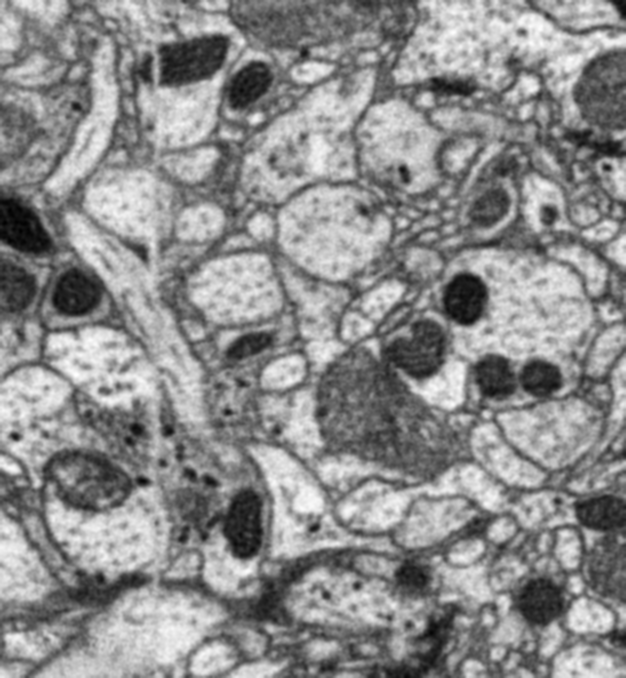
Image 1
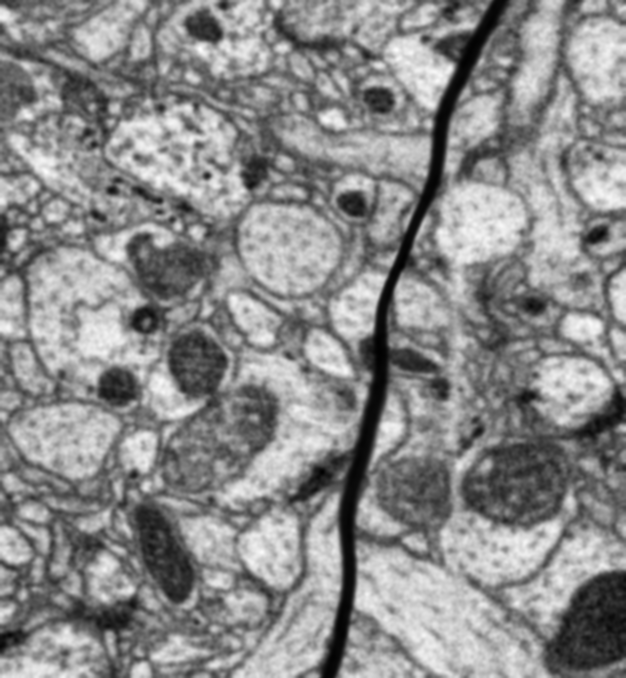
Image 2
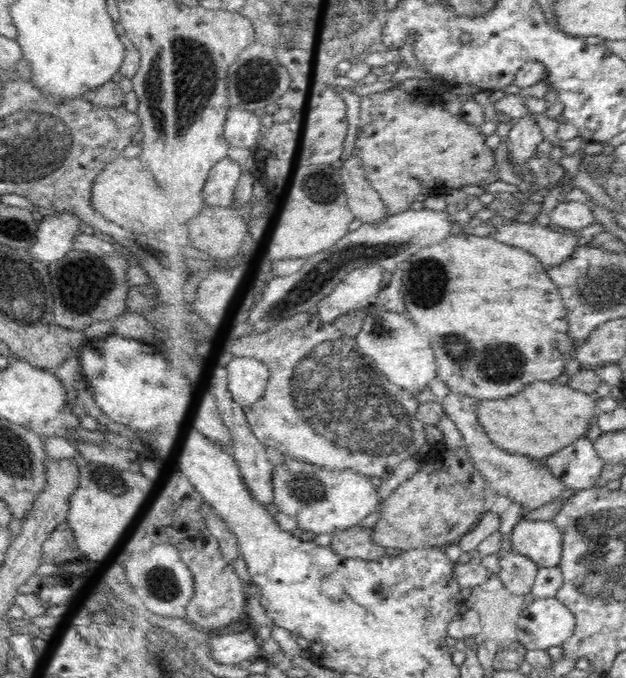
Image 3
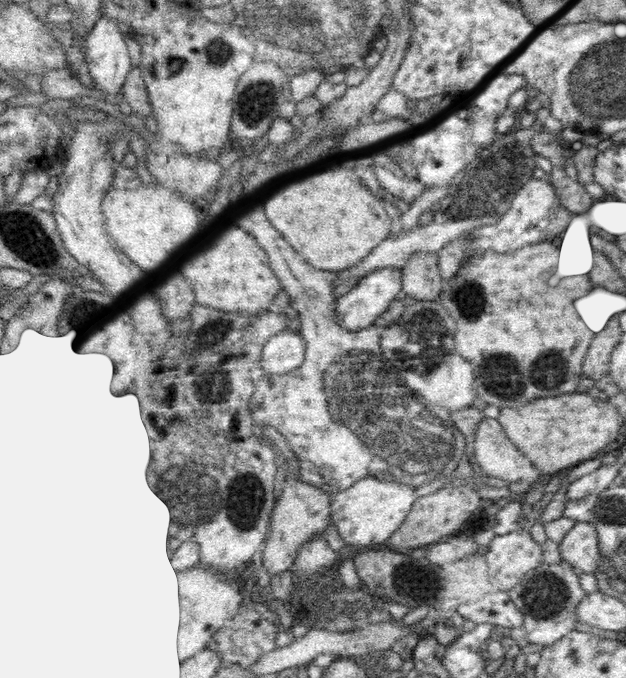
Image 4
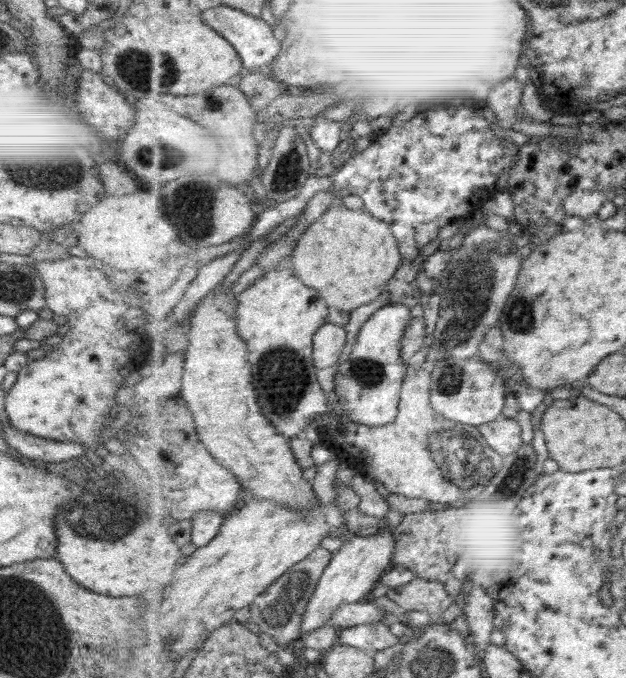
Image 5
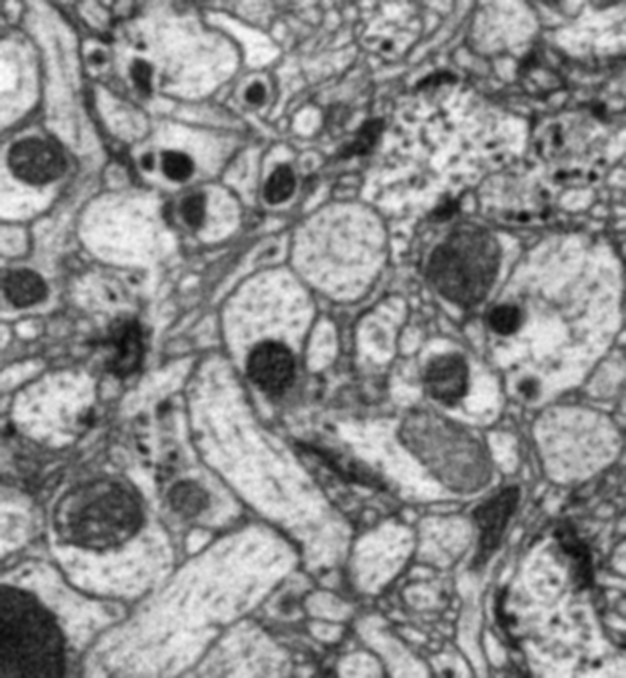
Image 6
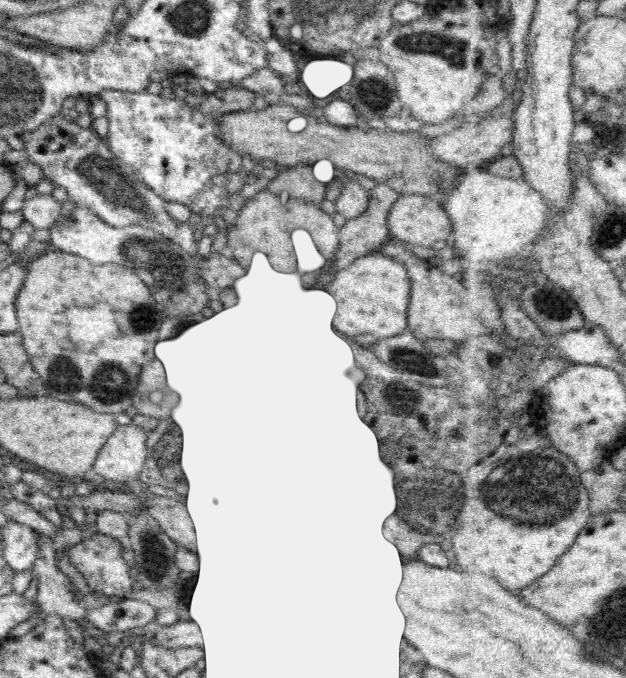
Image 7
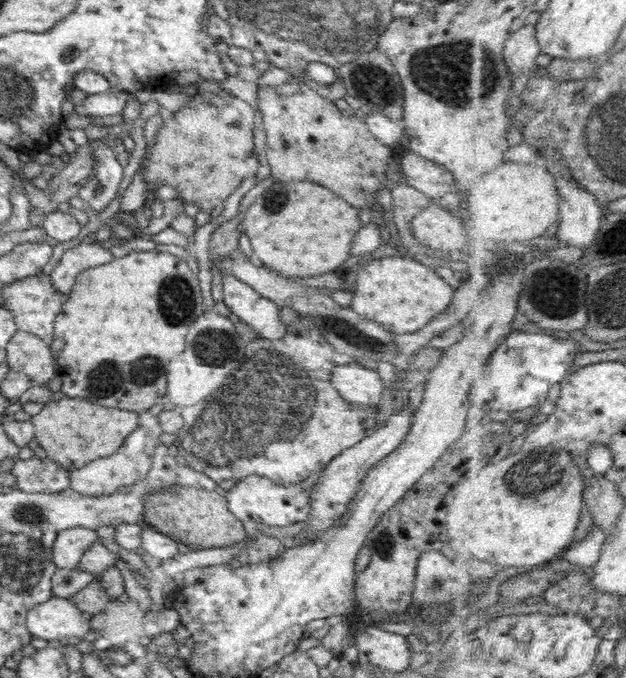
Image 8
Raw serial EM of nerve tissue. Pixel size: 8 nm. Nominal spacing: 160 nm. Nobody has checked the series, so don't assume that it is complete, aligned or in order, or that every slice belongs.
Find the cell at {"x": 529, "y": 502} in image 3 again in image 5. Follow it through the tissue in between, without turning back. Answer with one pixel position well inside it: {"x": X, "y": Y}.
{"x": 504, "y": 435}

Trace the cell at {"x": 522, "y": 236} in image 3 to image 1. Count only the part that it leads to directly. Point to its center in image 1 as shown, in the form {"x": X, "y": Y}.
{"x": 585, "y": 259}

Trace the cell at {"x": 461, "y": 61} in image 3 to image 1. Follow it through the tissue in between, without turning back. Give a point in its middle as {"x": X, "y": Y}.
{"x": 612, "y": 86}

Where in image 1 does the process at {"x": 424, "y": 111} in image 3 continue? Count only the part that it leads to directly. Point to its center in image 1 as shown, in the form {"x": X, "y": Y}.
{"x": 400, "y": 145}

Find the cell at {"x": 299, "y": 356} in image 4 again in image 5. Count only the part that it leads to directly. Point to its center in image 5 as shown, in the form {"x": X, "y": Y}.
{"x": 331, "y": 341}

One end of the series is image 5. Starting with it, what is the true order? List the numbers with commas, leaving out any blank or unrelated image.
5, 6, 2, 7, 4, 1, 8, 3

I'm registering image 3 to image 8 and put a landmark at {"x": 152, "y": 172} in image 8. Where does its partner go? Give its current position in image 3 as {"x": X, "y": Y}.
{"x": 462, "y": 163}

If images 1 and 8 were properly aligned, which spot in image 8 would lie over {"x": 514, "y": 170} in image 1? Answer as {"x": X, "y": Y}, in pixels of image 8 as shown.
{"x": 119, "y": 174}

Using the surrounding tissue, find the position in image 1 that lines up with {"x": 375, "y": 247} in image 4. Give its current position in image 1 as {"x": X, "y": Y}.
{"x": 384, "y": 259}

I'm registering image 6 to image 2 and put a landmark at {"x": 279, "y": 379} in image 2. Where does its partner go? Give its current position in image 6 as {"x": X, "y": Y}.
{"x": 362, "y": 382}

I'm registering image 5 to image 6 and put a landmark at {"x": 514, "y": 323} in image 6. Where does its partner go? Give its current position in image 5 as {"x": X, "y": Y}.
{"x": 519, "y": 322}

